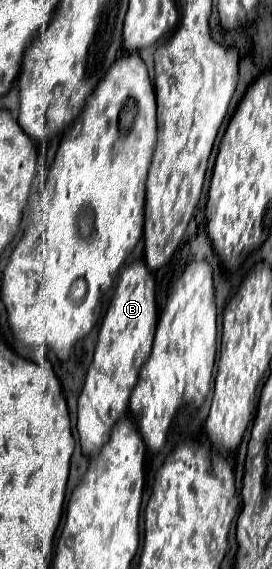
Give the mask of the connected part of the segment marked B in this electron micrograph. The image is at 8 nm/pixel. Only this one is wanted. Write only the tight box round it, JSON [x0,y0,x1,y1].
[78,260,158,458]

